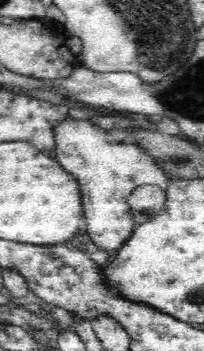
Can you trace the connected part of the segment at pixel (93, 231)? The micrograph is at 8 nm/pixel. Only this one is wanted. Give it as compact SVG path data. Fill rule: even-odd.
M63 118L54 126L56 160L76 177L82 195L82 214L91 240L113 255L135 231L136 224L128 196L142 184L165 186L170 181L162 165L146 149L134 142L116 142L110 132L91 124L88 119Z

